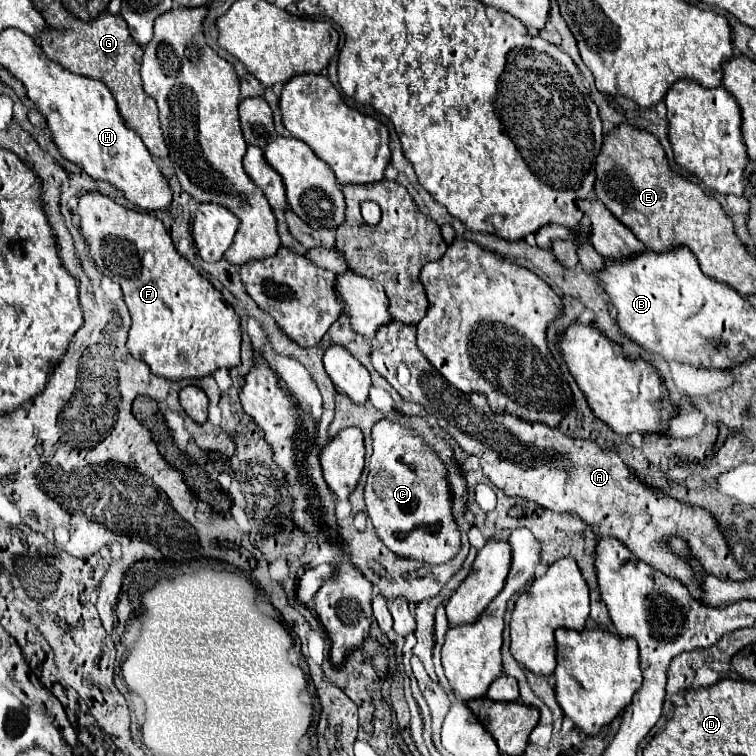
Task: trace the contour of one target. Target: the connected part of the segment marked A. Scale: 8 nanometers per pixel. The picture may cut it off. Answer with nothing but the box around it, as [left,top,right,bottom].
[373,320,751,602]

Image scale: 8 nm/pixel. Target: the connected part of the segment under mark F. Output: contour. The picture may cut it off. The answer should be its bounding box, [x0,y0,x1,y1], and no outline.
[73,192,241,380]

